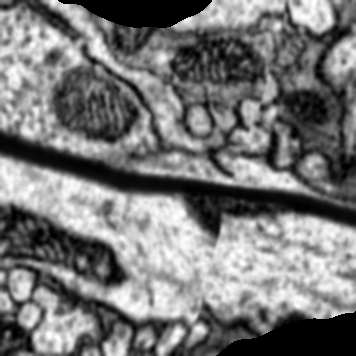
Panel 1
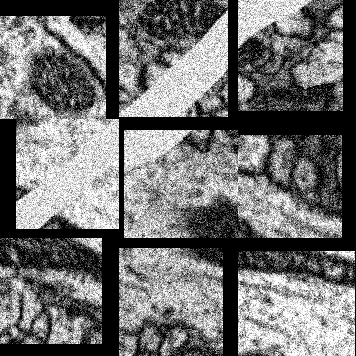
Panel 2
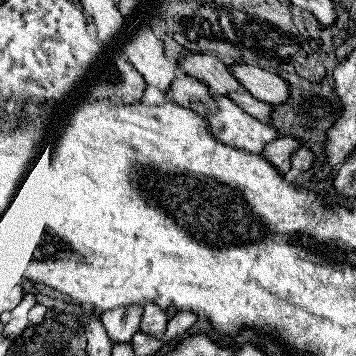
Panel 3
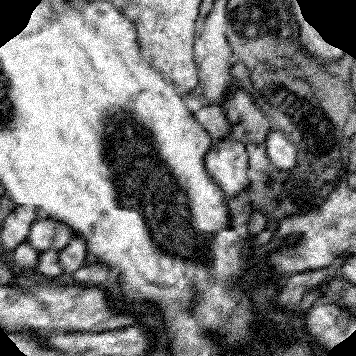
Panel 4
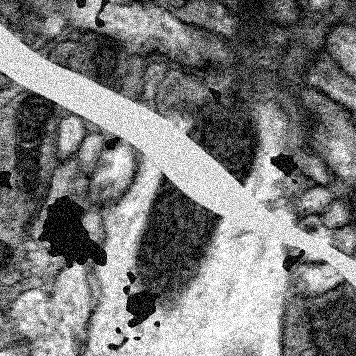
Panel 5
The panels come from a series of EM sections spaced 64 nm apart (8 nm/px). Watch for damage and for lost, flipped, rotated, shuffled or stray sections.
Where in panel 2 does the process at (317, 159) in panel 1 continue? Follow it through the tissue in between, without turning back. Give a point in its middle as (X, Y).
(305, 174)

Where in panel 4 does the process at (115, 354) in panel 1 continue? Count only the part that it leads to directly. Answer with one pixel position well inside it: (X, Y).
(46, 235)

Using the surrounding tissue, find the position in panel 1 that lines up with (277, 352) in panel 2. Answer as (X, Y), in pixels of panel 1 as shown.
(259, 298)

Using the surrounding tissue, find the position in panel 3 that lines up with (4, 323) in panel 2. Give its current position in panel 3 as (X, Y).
(0, 309)

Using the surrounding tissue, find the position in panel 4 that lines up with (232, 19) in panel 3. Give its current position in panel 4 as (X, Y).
(308, 107)

